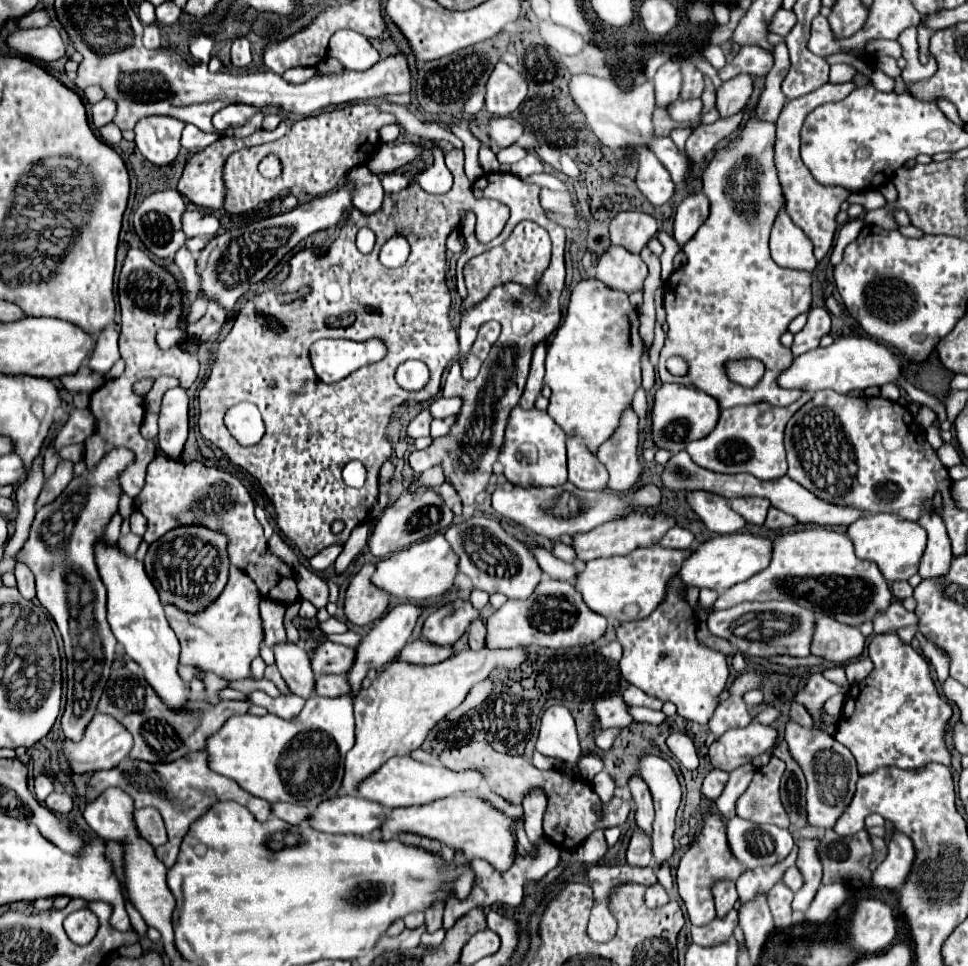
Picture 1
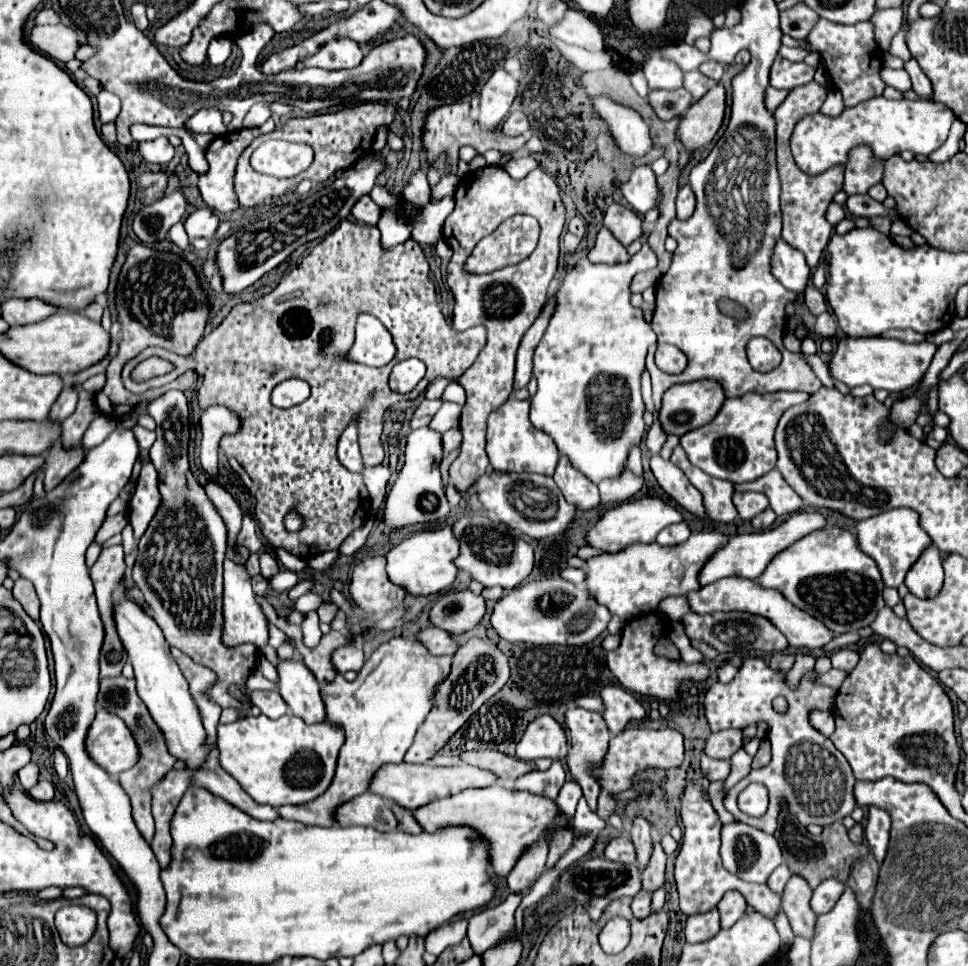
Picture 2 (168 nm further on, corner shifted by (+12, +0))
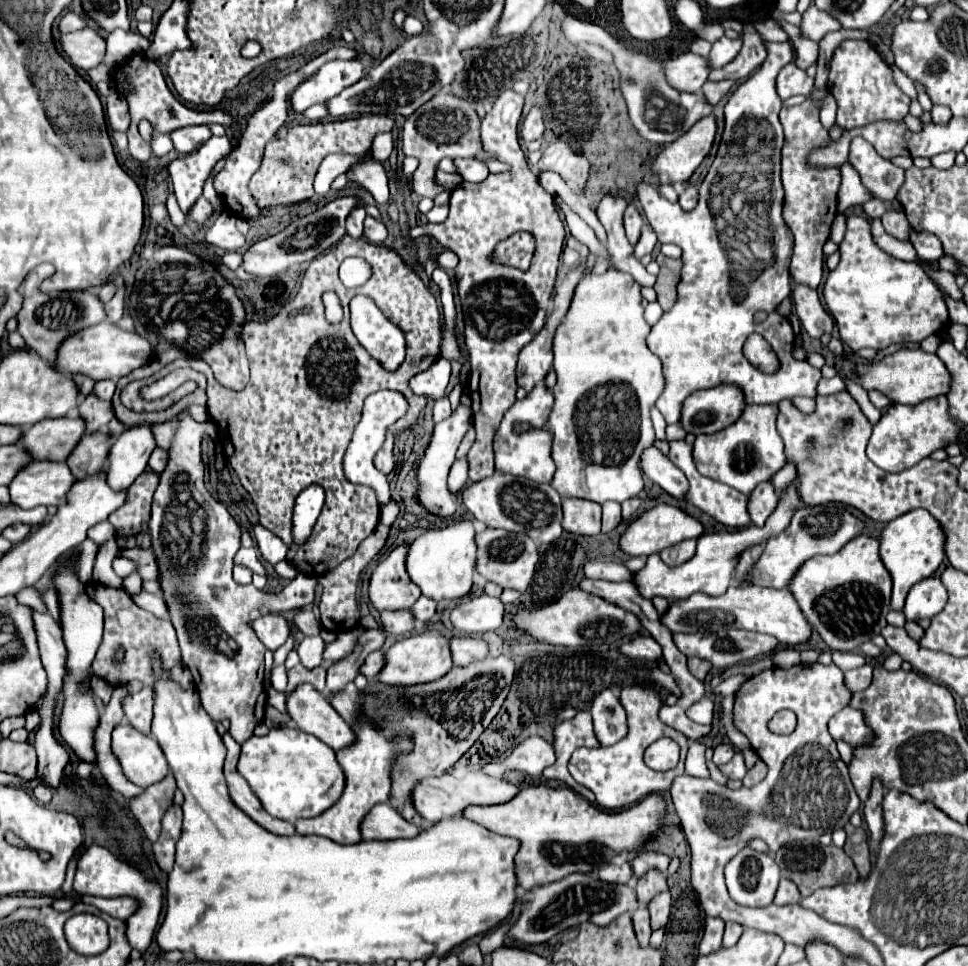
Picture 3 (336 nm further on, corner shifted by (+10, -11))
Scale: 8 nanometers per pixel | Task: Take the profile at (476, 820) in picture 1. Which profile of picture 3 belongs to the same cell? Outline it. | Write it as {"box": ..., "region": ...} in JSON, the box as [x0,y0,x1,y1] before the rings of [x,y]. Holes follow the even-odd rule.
{"box":[463,786,665,896],"region":[[[529,786],[519,790],[515,798],[493,806],[467,806],[463,818],[485,826],[493,834],[519,840],[515,854],[515,876],[519,896],[535,886],[555,882],[573,872],[597,872],[623,850],[637,850],[647,842],[647,836],[661,826],[665,814],[663,794],[649,794],[639,804],[621,810],[605,812],[591,806],[585,798],[569,788]]]}

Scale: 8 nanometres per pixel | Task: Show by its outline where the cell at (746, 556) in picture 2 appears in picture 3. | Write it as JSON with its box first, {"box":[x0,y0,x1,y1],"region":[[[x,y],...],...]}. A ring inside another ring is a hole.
{"box":[749,504,863,588],"region":[[[837,504],[803,506],[793,514],[791,524],[781,534],[767,540],[761,558],[755,562],[753,570],[749,572],[749,582],[753,586],[785,588],[805,560],[817,554],[833,554],[841,550],[841,546],[851,538],[855,538],[857,534],[861,534],[861,530],[863,524],[851,512],[847,512],[845,506],[837,506]]]}

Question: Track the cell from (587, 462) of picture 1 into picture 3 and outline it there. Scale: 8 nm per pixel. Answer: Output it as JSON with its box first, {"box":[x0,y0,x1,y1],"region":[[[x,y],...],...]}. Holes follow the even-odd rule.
{"box":[561,498,601,536],"region":[[[565,498],[561,524],[567,532],[597,536],[601,532],[601,506],[583,498]]]}

